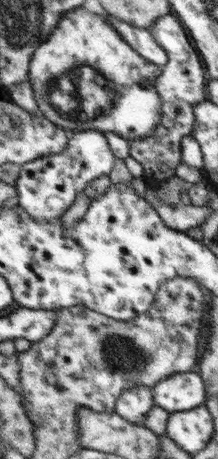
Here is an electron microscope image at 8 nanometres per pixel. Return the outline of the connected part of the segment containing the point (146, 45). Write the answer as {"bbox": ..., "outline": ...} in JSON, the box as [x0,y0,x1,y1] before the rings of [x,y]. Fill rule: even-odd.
{"bbox":[105,16,169,67],"outline":[[[105,16],[106,21],[114,26],[121,34],[122,38],[138,52],[146,60],[158,64],[163,67],[169,62],[169,56],[160,45],[157,44],[155,38],[150,34],[149,29],[138,28],[127,24],[125,21],[119,20],[114,16]]]}

